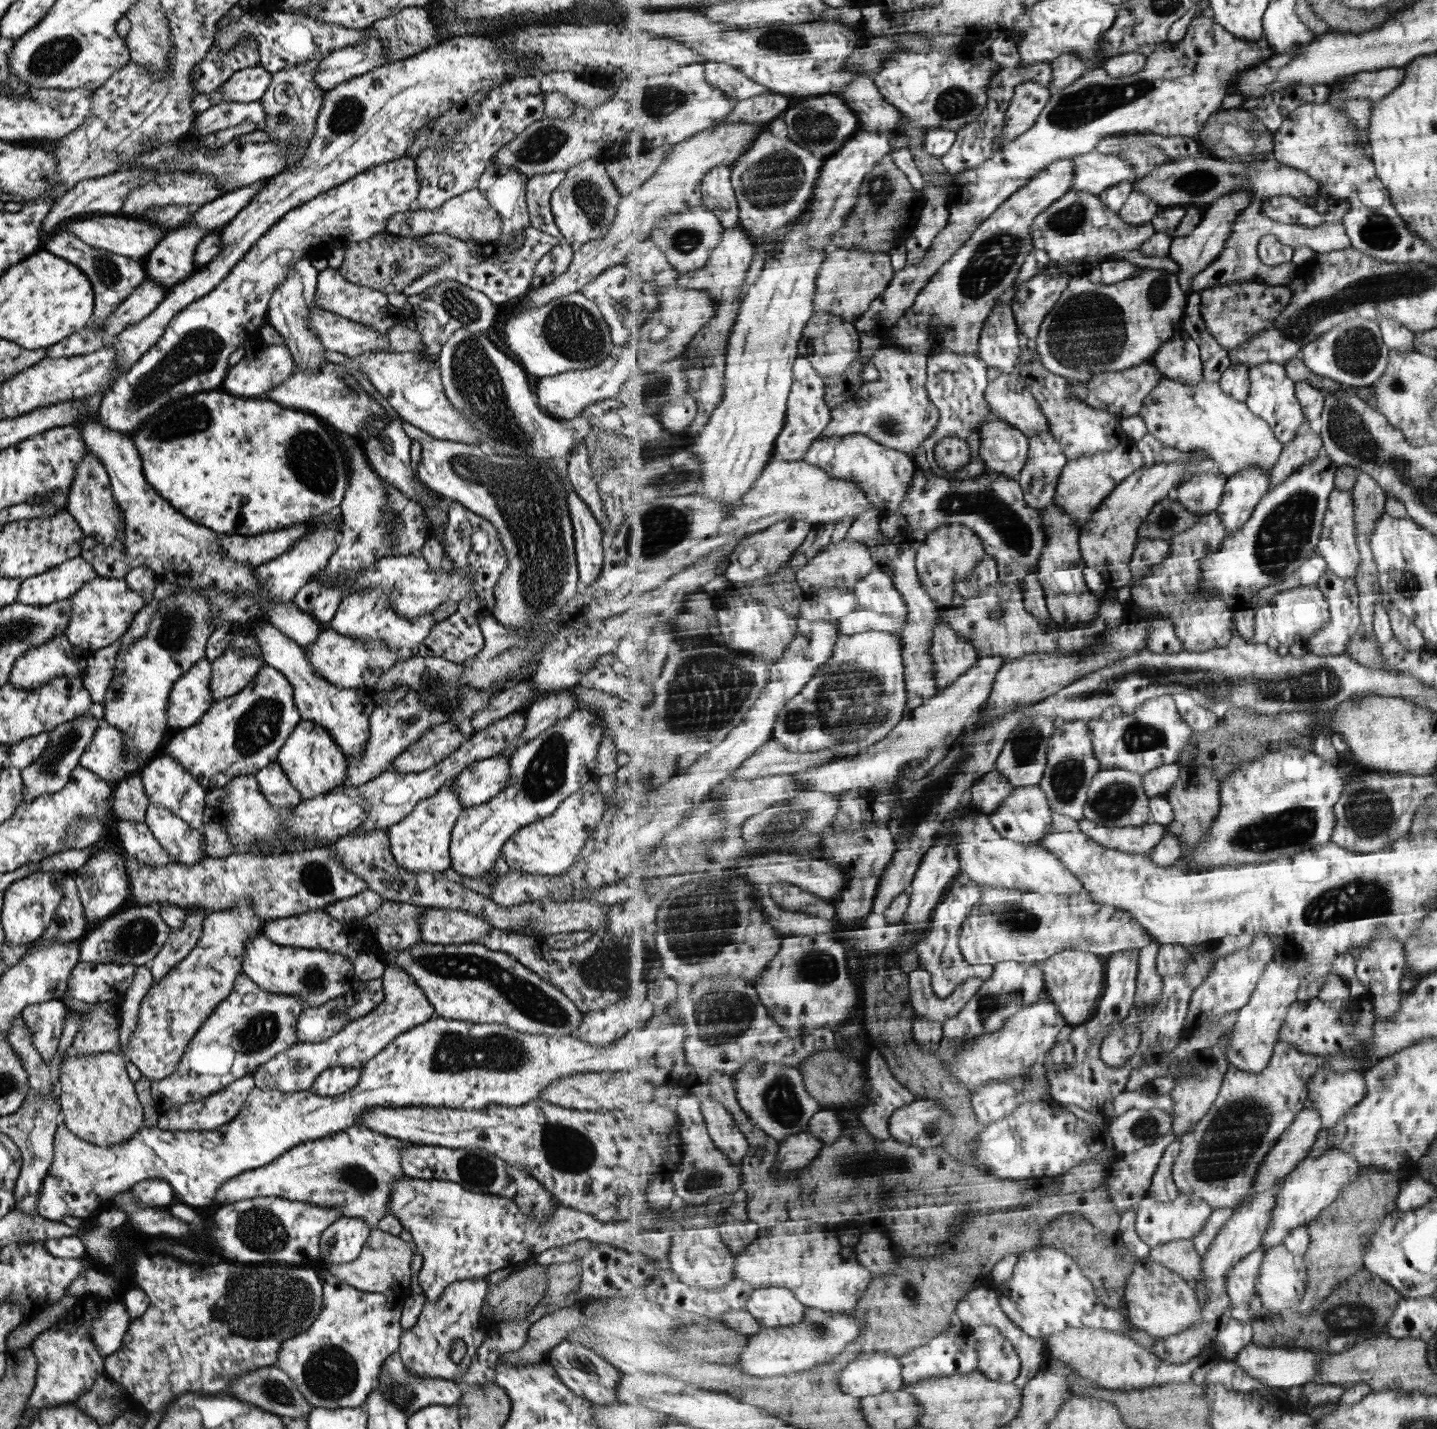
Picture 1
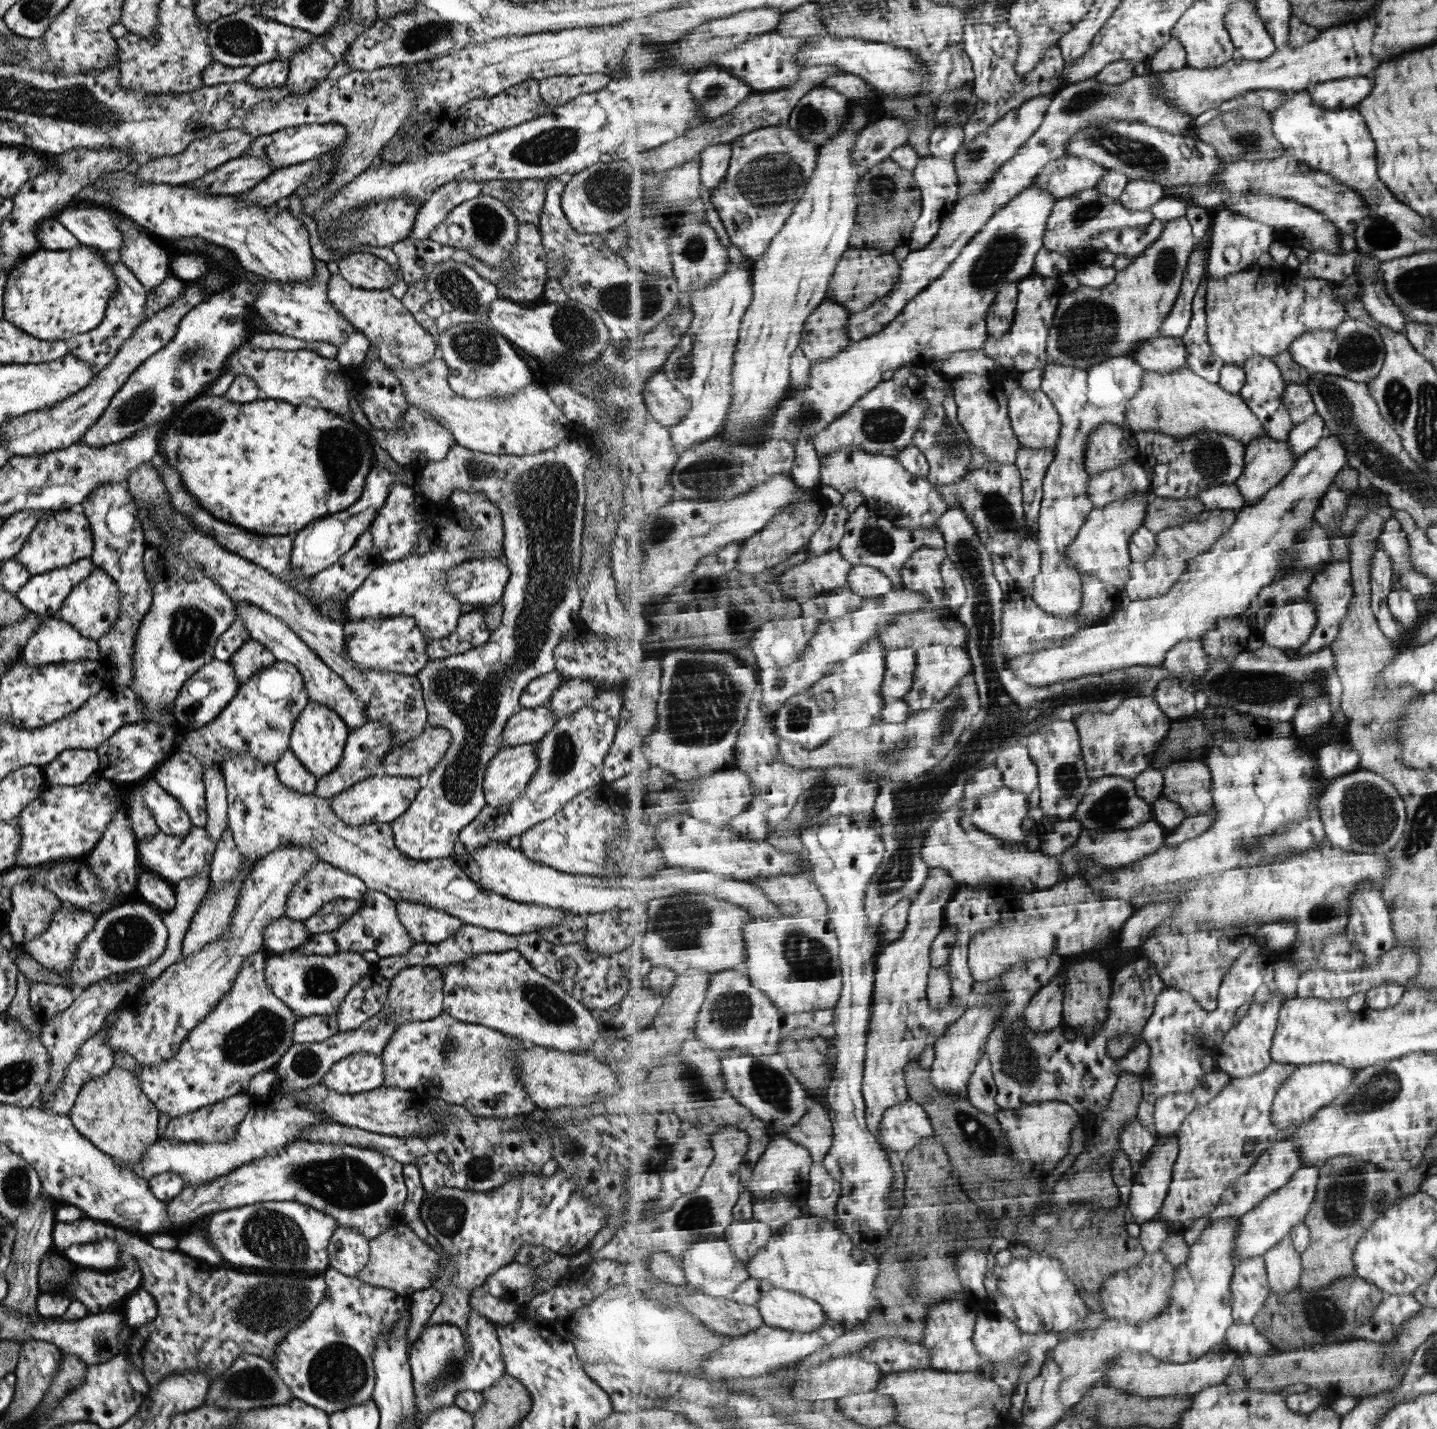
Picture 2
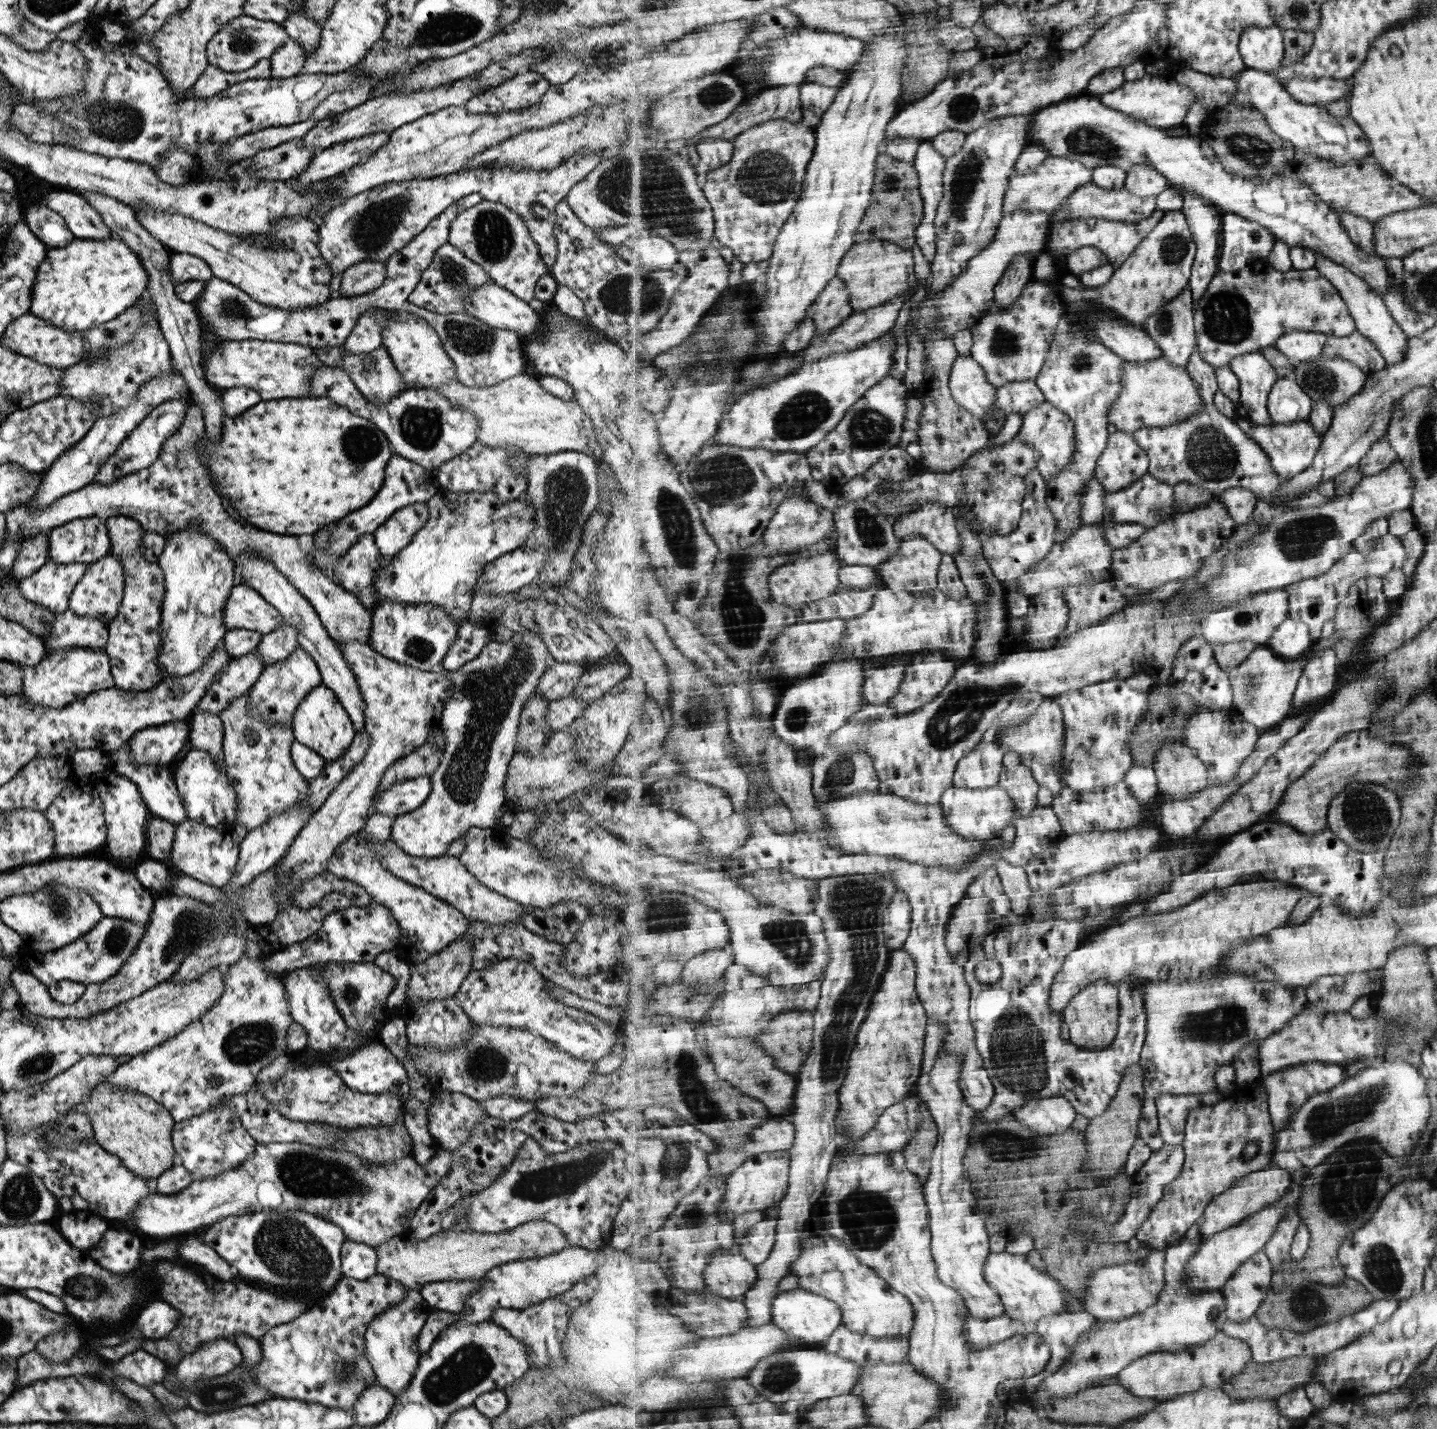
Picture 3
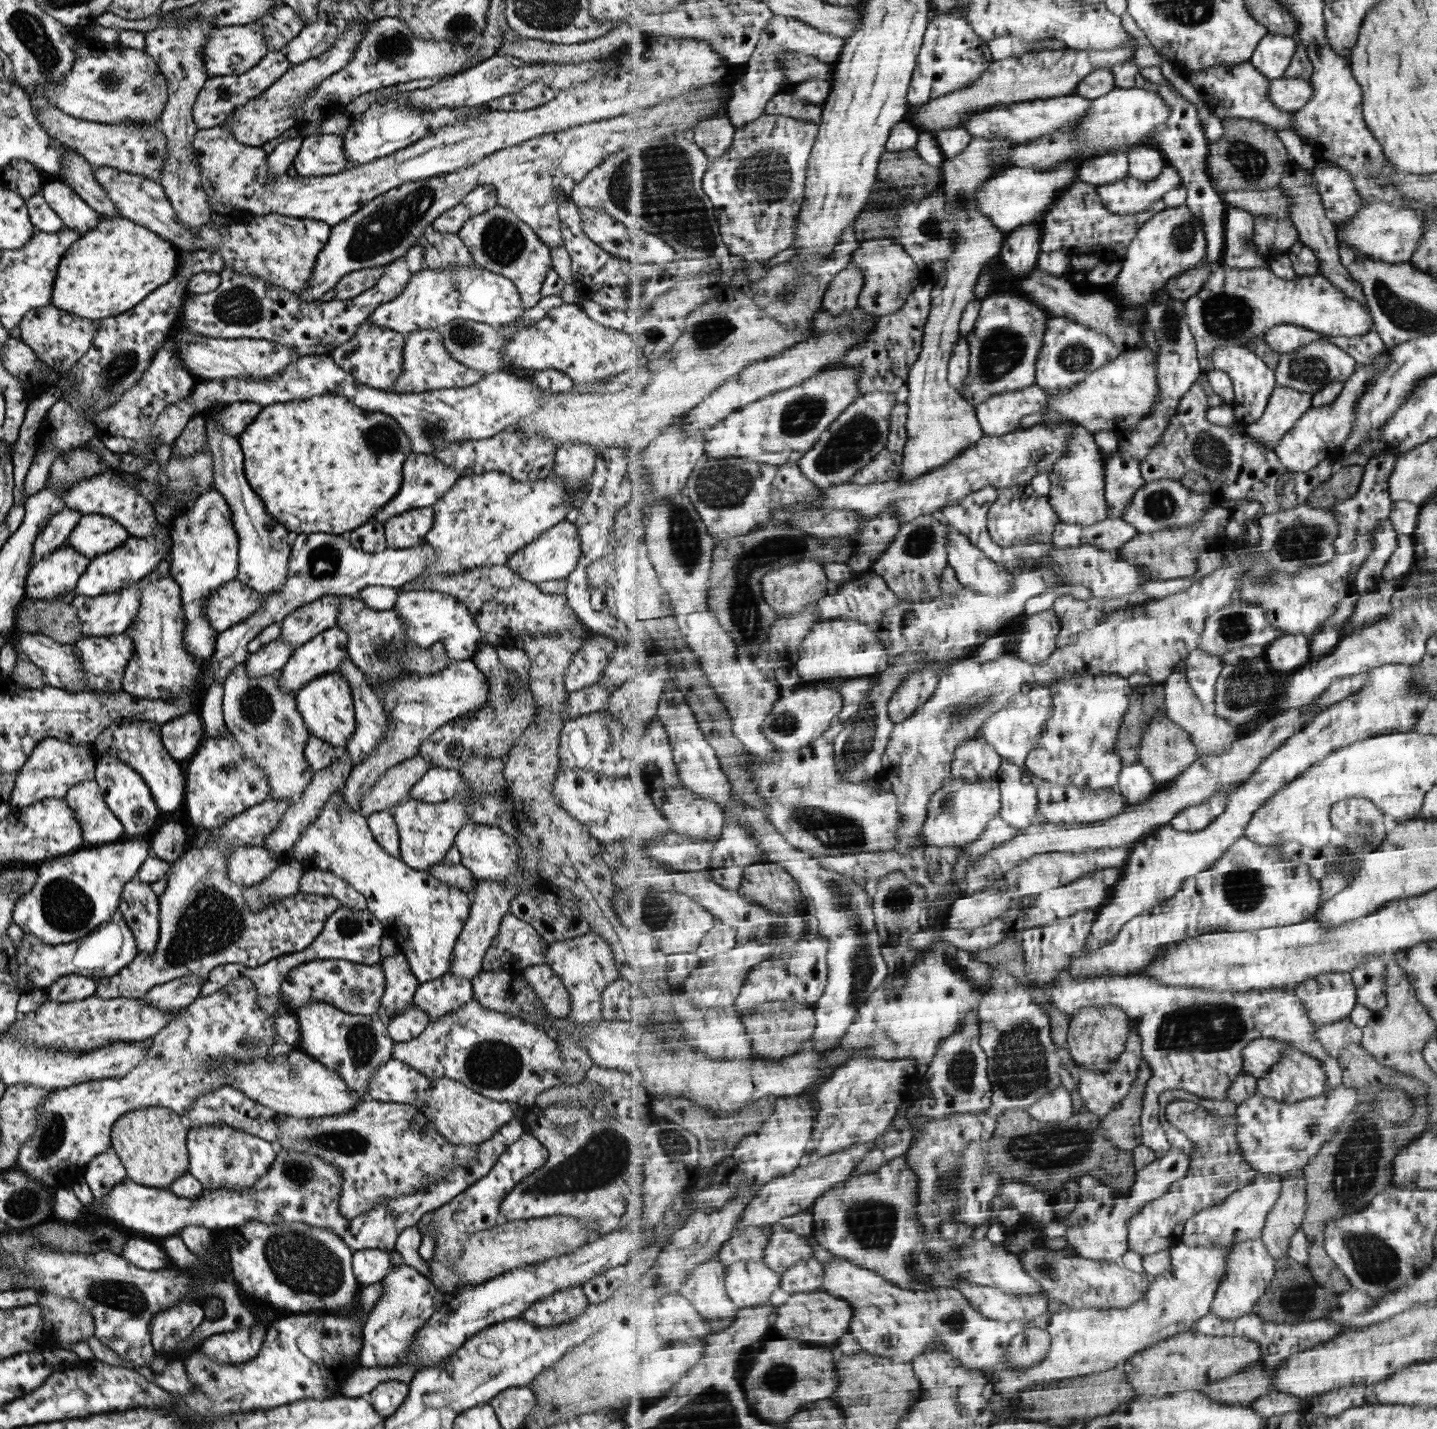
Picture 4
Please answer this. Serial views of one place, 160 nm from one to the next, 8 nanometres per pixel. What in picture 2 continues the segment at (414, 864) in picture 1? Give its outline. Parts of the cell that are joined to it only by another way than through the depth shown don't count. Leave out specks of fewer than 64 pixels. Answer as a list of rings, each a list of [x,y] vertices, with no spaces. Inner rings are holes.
[[[563,440],[563,442],[559,442],[559,444],[557,444],[555,448],[551,448],[551,450],[543,450],[543,452],[539,452],[539,454],[523,456],[516,456],[513,454],[497,456],[493,454],[469,451],[463,446],[451,446],[451,448],[449,448],[449,452],[445,454],[445,457],[443,457],[443,460],[429,461],[425,462],[425,464],[420,464],[420,493],[432,502],[436,503],[439,499],[449,498],[450,493],[454,490],[466,490],[467,492],[471,490],[473,492],[483,493],[489,502],[493,502],[495,507],[499,507],[503,533],[502,558],[506,561],[508,577],[504,584],[500,599],[498,600],[499,604],[503,606],[503,610],[501,610],[500,624],[495,628],[495,630],[490,632],[489,638],[483,644],[480,644],[471,650],[467,650],[464,654],[447,656],[447,658],[443,658],[443,660],[429,659],[429,662],[423,665],[418,672],[414,674],[421,685],[423,702],[427,711],[426,724],[447,729],[447,732],[450,734],[450,744],[448,749],[444,752],[442,759],[433,767],[433,770],[428,772],[422,778],[422,785],[417,791],[417,794],[415,794],[414,799],[409,803],[409,806],[407,806],[406,811],[390,822],[392,841],[394,842],[395,848],[397,848],[397,850],[399,850],[403,855],[407,856],[407,858],[411,858],[415,861],[429,861],[453,856],[453,847],[459,830],[461,830],[466,824],[469,824],[486,805],[482,789],[483,773],[490,758],[493,757],[499,749],[501,749],[500,734],[502,733],[505,721],[509,720],[509,718],[513,716],[514,712],[517,712],[520,709],[518,703],[519,695],[530,680],[554,670],[554,661],[552,658],[554,646],[559,642],[559,639],[568,631],[568,629],[573,627],[575,614],[582,603],[582,598],[579,597],[577,578],[580,572],[583,571],[580,558],[582,555],[580,551],[580,534],[582,533],[585,504],[584,498],[586,495],[584,474],[587,463],[592,456],[593,454],[591,454],[591,452],[589,452],[588,449],[580,443],[580,440],[575,440],[571,443],[569,440]]]

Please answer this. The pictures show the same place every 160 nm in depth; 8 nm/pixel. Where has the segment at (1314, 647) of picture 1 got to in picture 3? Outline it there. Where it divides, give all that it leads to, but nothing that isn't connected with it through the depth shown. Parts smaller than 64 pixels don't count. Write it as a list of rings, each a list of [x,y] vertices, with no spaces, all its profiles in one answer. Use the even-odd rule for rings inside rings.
[[[1390,532],[1385,536],[1380,536],[1376,538],[1375,550],[1371,550],[1368,554],[1352,550],[1339,562],[1336,562],[1329,572],[1317,578],[1308,578],[1287,586],[1290,594],[1289,616],[1300,618],[1303,622],[1306,622],[1310,626],[1312,637],[1317,642],[1321,638],[1323,626],[1329,620],[1334,620],[1338,613],[1338,606],[1348,597],[1350,588],[1359,579],[1369,579],[1371,575],[1383,577],[1392,570],[1403,569],[1407,559],[1407,549],[1401,544],[1401,540],[1397,536]]]

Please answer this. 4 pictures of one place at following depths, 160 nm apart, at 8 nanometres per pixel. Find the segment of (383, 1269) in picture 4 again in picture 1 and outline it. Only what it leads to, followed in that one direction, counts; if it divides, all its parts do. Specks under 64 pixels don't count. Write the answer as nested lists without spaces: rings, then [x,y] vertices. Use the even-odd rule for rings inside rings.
[[[339,1217],[319,1237],[320,1261],[341,1264],[355,1260],[370,1229],[362,1218]]]

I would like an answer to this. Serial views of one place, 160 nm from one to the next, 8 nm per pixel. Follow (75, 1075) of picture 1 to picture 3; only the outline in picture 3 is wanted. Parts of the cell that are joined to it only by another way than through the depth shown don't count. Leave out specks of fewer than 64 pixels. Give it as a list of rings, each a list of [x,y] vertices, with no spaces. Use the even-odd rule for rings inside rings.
[[[103,1082],[92,1088],[84,1106],[94,1141],[105,1152],[116,1156],[135,1176],[145,1180],[157,1178],[172,1165],[175,1152],[171,1144],[171,1128],[174,1122],[162,1104],[144,1094]]]

